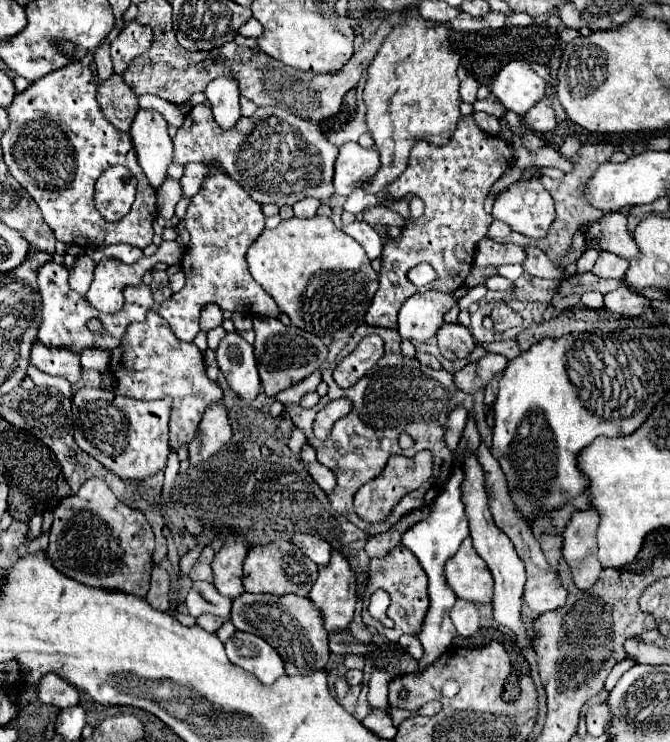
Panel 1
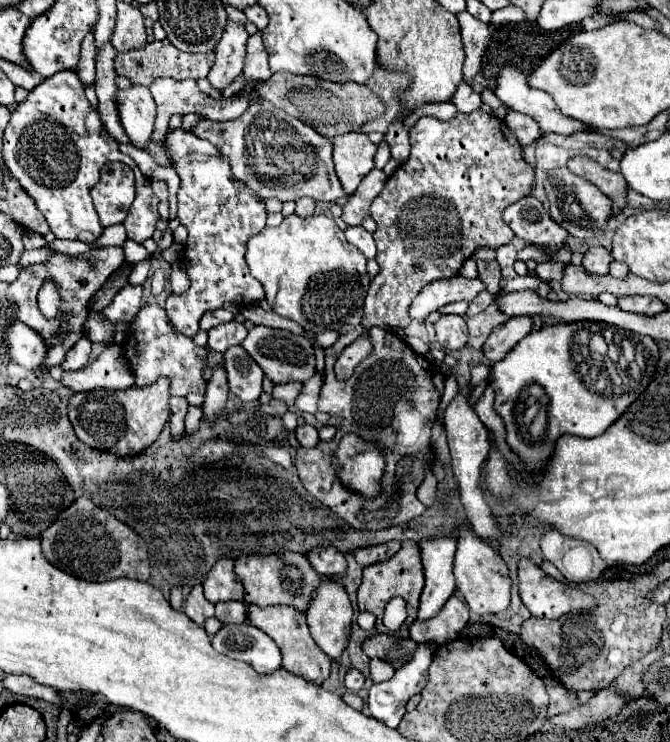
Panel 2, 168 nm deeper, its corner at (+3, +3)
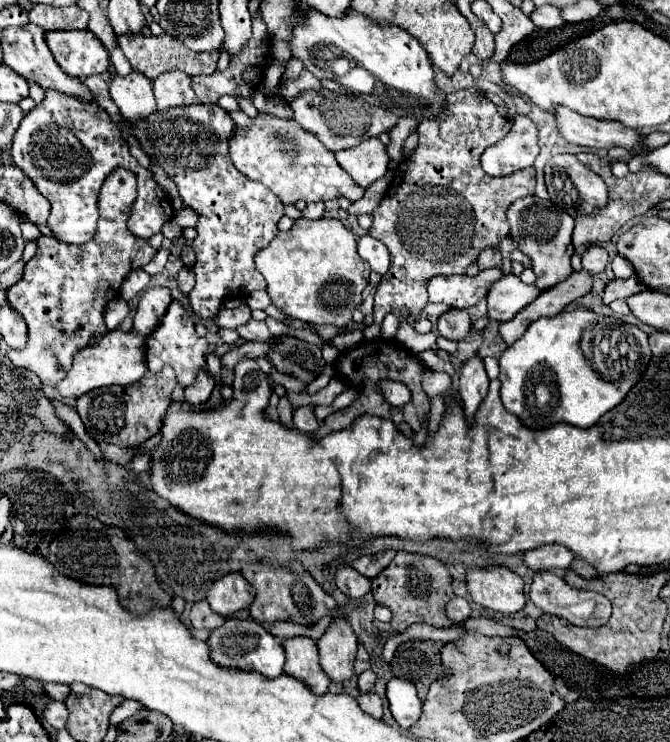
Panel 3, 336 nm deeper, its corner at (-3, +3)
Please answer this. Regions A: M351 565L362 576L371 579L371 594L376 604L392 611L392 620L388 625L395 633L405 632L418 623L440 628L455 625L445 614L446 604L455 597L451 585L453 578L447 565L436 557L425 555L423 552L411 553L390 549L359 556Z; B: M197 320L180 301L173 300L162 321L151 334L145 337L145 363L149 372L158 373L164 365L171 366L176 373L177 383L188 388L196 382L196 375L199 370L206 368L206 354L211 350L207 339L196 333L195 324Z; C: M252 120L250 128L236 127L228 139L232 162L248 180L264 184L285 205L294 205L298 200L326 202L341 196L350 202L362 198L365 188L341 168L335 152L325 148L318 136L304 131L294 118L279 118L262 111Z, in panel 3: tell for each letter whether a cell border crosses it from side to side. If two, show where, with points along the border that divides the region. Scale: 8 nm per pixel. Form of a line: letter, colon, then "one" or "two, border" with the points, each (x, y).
A: two, border (397, 551), (391, 562), (371, 579)
B: one
C: one

